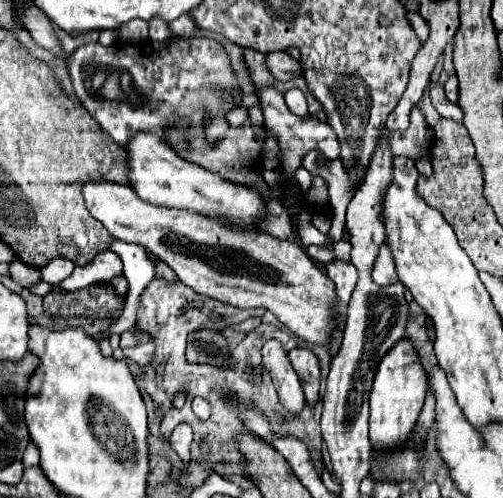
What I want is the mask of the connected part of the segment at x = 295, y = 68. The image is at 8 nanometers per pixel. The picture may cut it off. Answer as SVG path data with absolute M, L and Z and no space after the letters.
M279 51L279 53L269 53L267 57L267 67L273 73L277 81L293 81L303 75L303 65L301 59L293 59L289 53Z

